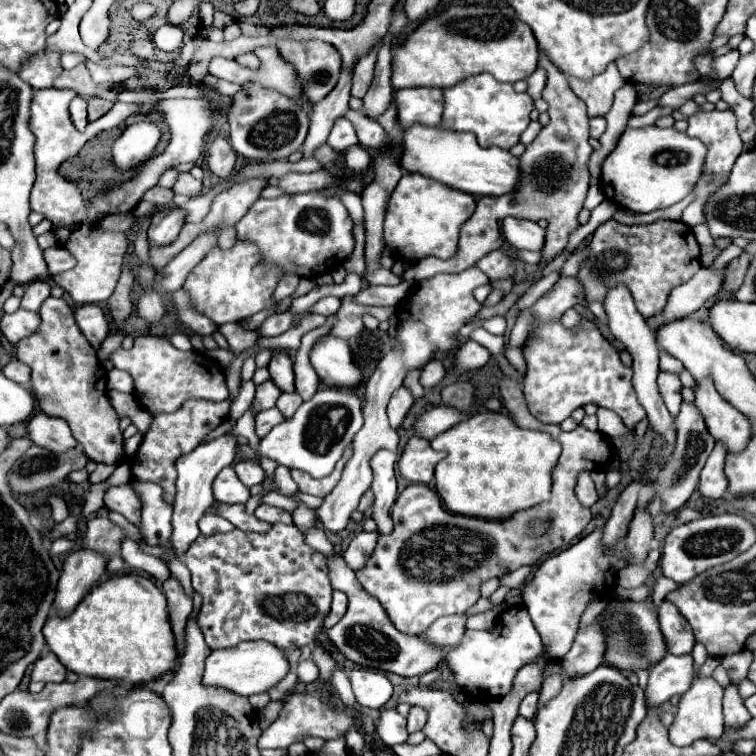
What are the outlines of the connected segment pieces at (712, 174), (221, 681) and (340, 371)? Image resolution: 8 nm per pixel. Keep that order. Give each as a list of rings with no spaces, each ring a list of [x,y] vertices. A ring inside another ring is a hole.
[[[698,111],[694,113],[690,119],[688,119],[688,131],[686,131],[690,137],[696,137],[700,139],[706,147],[708,147],[708,155],[706,155],[706,165],[704,165],[704,175],[700,179],[700,183],[694,187],[694,193],[696,193],[696,201],[692,205],[688,205],[682,213],[682,221],[690,227],[694,225],[700,225],[704,221],[704,203],[708,199],[708,195],[720,187],[728,175],[730,175],[730,169],[734,165],[734,161],[738,159],[738,155],[742,153],[742,139],[736,131],[736,117],[732,115],[732,111],[710,111],[710,113],[704,113],[704,111]]]
[[[248,641],[230,649],[212,651],[210,657],[206,659],[204,683],[228,687],[228,691],[236,691],[238,695],[248,697],[254,693],[266,693],[278,681],[282,681],[288,671],[290,671],[290,661],[286,657],[286,651],[272,647],[272,643],[266,641]]]
[[[332,335],[320,337],[310,351],[310,363],[328,387],[356,389],[362,383],[362,369],[356,367],[344,339]]]

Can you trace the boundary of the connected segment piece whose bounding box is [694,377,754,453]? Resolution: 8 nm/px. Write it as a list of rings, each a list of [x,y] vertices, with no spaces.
[[[704,377],[696,381],[694,385],[696,405],[700,407],[704,421],[708,425],[708,431],[712,431],[712,437],[722,441],[728,449],[728,453],[736,453],[748,445],[750,435],[754,433],[752,423],[740,415],[728,401],[720,397],[710,377]]]

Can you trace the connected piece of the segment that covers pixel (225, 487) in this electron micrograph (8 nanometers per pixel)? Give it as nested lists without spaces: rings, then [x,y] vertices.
[[[224,467],[214,479],[214,497],[220,503],[246,503],[250,499],[250,489],[240,483],[232,467]]]

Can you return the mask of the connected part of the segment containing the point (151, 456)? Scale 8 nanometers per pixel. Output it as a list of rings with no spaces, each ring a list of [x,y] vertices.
[[[188,401],[184,403],[184,407],[180,411],[174,413],[158,413],[154,415],[150,429],[144,433],[144,441],[136,453],[136,461],[132,465],[132,475],[136,481],[154,481],[158,485],[164,487],[164,497],[168,499],[168,503],[172,503],[174,499],[174,481],[176,481],[176,469],[174,469],[174,461],[176,457],[190,453],[192,449],[196,449],[204,437],[216,429],[220,423],[224,423],[228,419],[228,407],[230,401],[220,401],[220,403],[210,403],[210,401]]]

